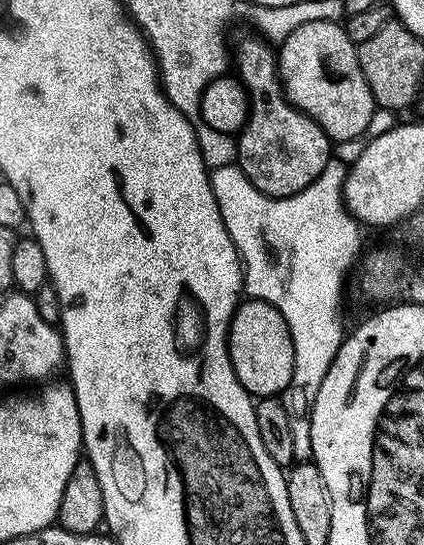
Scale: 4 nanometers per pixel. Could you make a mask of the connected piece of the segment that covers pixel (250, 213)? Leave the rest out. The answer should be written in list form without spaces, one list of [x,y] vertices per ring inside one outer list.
[[[337,158],[330,159],[321,177],[294,196],[263,194],[237,164],[209,172],[219,214],[241,257],[244,291],[252,299],[275,306],[283,314],[287,330],[291,330],[295,346],[293,383],[286,386],[279,399],[291,418],[297,462],[313,458],[309,413],[327,370],[331,370],[331,362],[341,349],[343,331],[337,321],[341,279],[361,250],[362,229],[343,203],[346,171]]]

